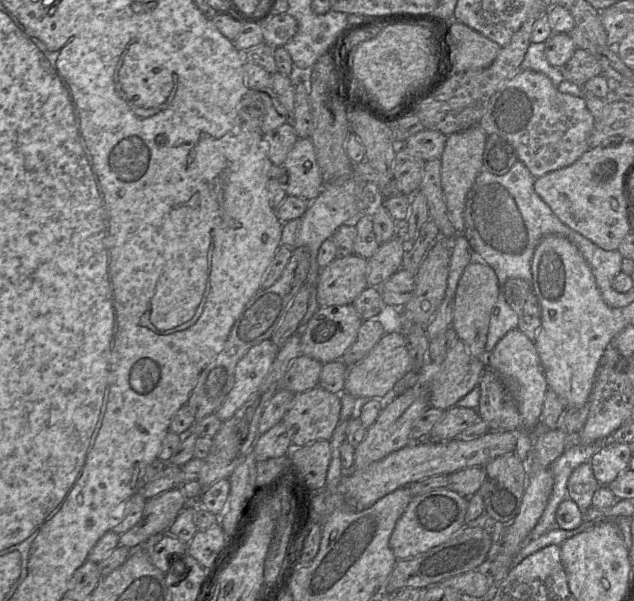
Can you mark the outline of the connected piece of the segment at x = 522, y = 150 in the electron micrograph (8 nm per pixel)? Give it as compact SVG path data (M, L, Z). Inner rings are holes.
M519 70L492 95L478 125L487 135L497 134L508 141L515 148L517 159L538 178L573 164L589 150L587 137L594 128L595 119L583 97L560 92L550 78L541 72Z

